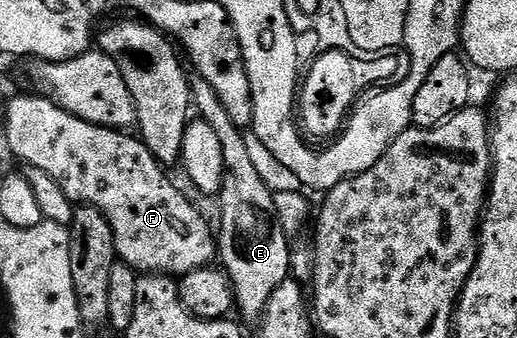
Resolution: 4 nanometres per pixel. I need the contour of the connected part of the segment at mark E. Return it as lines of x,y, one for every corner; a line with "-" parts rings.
201,77
191,81
192,105
198,117
217,134
221,143
223,178
217,196
221,212
221,228
217,234
217,256
222,269
230,276
233,284
236,309
249,322
262,319
269,297
291,274
292,247
290,237
275,219
274,193
265,186
258,171
252,165
245,143
244,131
229,117
229,112

